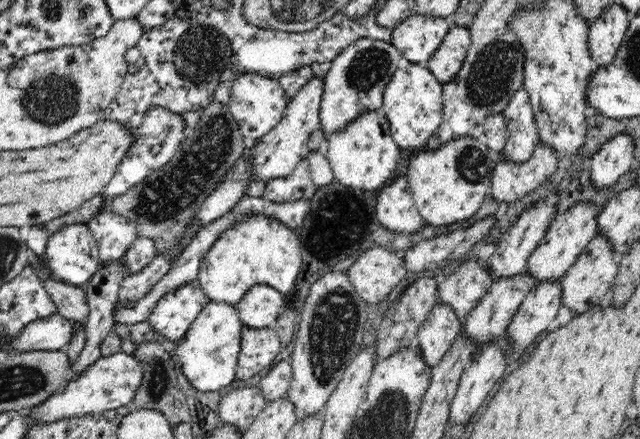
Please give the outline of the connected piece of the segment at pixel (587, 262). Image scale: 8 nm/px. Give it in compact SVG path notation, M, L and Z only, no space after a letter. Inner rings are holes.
M597 234L587 244L583 254L575 261L569 270L562 276L561 283L561 305L566 306L575 314L583 314L593 307L600 306L603 296L612 288L618 273L617 264L613 260L613 247L605 237Z

